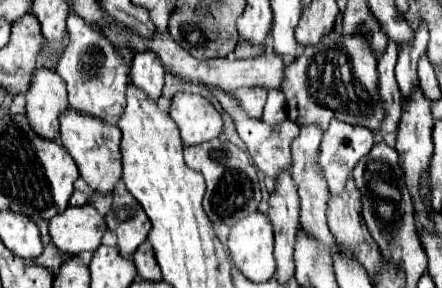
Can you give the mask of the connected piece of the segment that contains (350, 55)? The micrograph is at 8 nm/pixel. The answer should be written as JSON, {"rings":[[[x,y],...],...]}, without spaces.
{"rings":[[[337,20],[335,30],[327,34],[319,46],[305,48],[305,52],[285,68],[281,92],[287,100],[287,118],[299,126],[315,124],[321,130],[327,130],[331,118],[365,126],[373,132],[379,130],[383,108],[379,106],[379,98],[375,98],[375,66],[377,60],[371,50],[367,50],[367,42],[363,42],[363,38],[343,38]]]}

